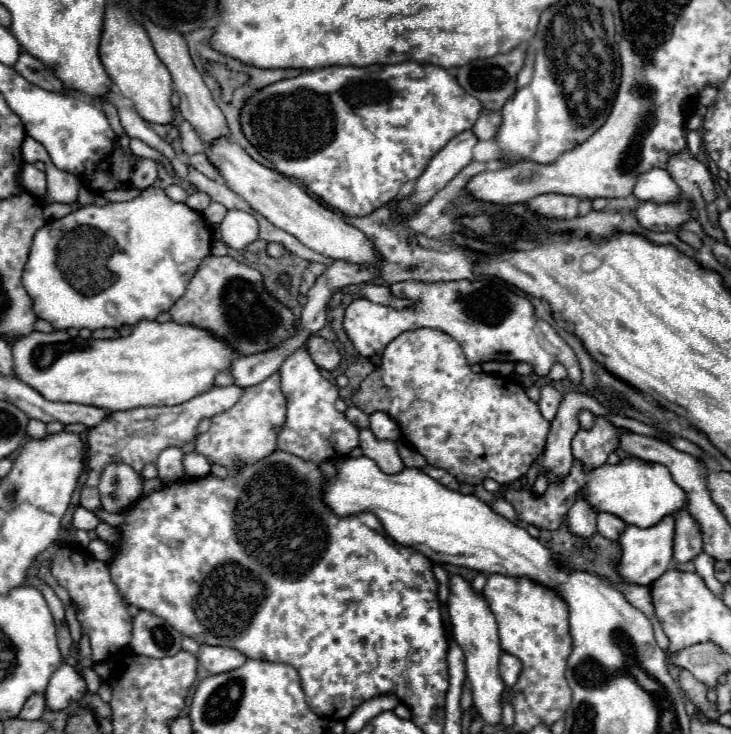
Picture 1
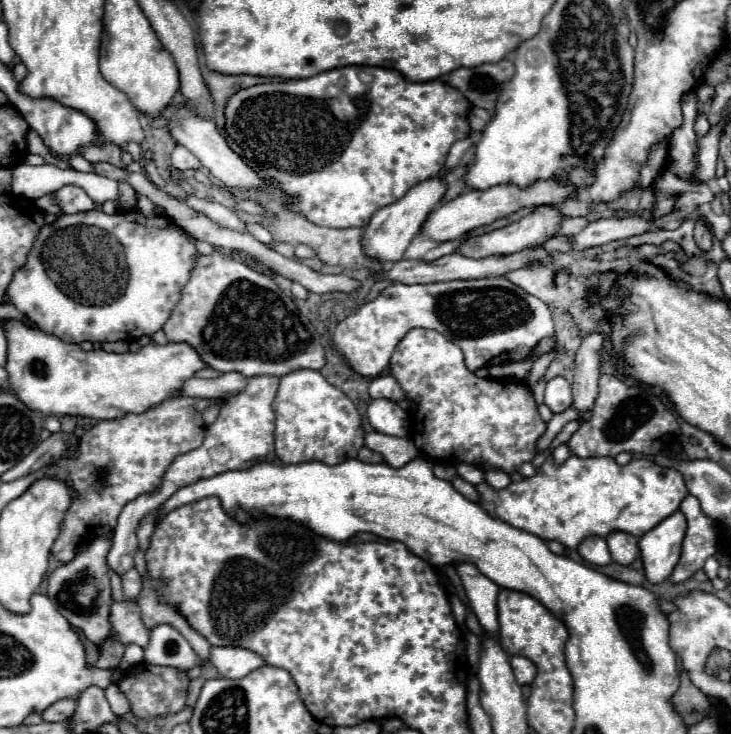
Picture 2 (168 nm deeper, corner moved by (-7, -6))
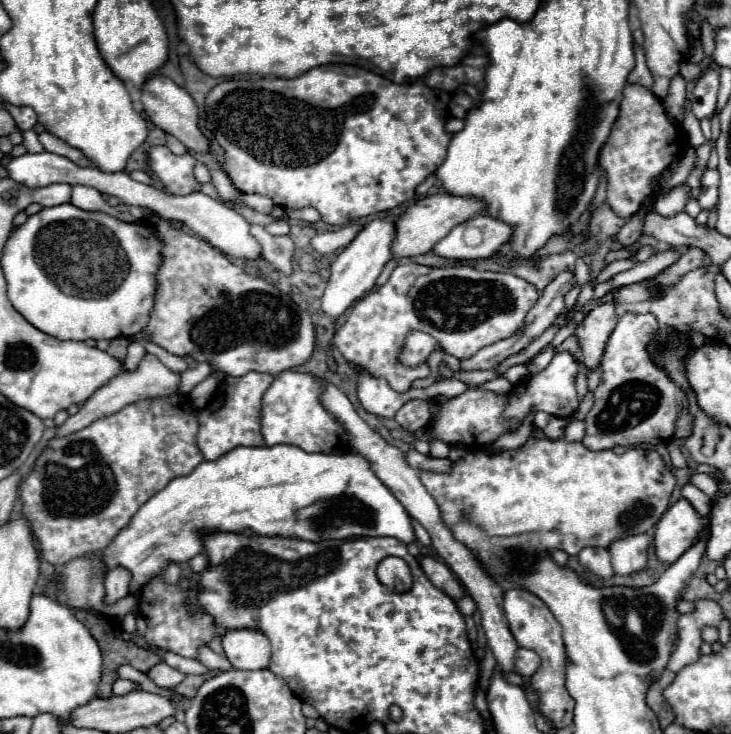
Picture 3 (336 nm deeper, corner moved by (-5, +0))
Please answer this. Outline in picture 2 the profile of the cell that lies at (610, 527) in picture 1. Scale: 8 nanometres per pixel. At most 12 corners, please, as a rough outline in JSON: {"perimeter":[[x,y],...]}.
{"perimeter":[[613,531],[607,545],[613,561],[629,565],[637,555],[639,539]]}

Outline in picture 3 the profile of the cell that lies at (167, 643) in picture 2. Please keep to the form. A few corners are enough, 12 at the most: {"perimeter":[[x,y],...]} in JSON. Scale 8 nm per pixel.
{"perimeter":[[199,649],[199,661],[211,671],[229,671],[229,659],[213,653]]}

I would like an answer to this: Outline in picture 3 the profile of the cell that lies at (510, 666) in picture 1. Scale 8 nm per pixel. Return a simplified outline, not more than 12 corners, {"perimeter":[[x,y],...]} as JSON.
{"perimeter":[[531,649],[515,655],[517,673],[531,677],[541,659]]}

